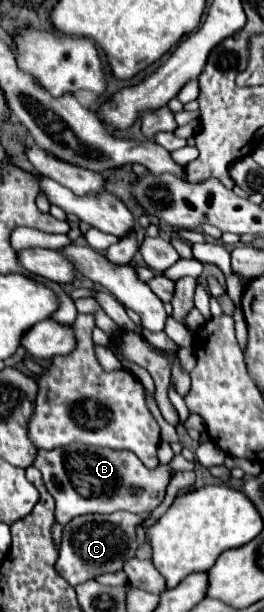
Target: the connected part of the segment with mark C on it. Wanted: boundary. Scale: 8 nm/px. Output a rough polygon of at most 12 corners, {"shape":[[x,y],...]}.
{"shape":[[128,511],[64,525],[56,573],[76,587],[136,557]]}

